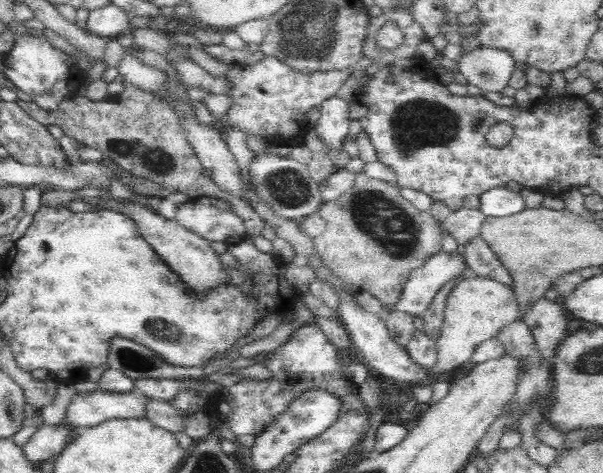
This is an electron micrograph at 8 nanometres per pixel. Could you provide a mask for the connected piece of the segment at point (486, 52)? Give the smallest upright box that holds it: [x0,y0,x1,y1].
[458,47,515,92]

